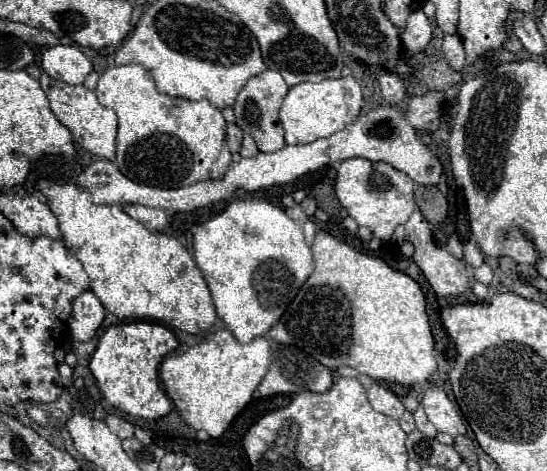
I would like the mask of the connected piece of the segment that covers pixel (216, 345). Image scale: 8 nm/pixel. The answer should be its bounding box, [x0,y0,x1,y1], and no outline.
[160,329,273,438]

